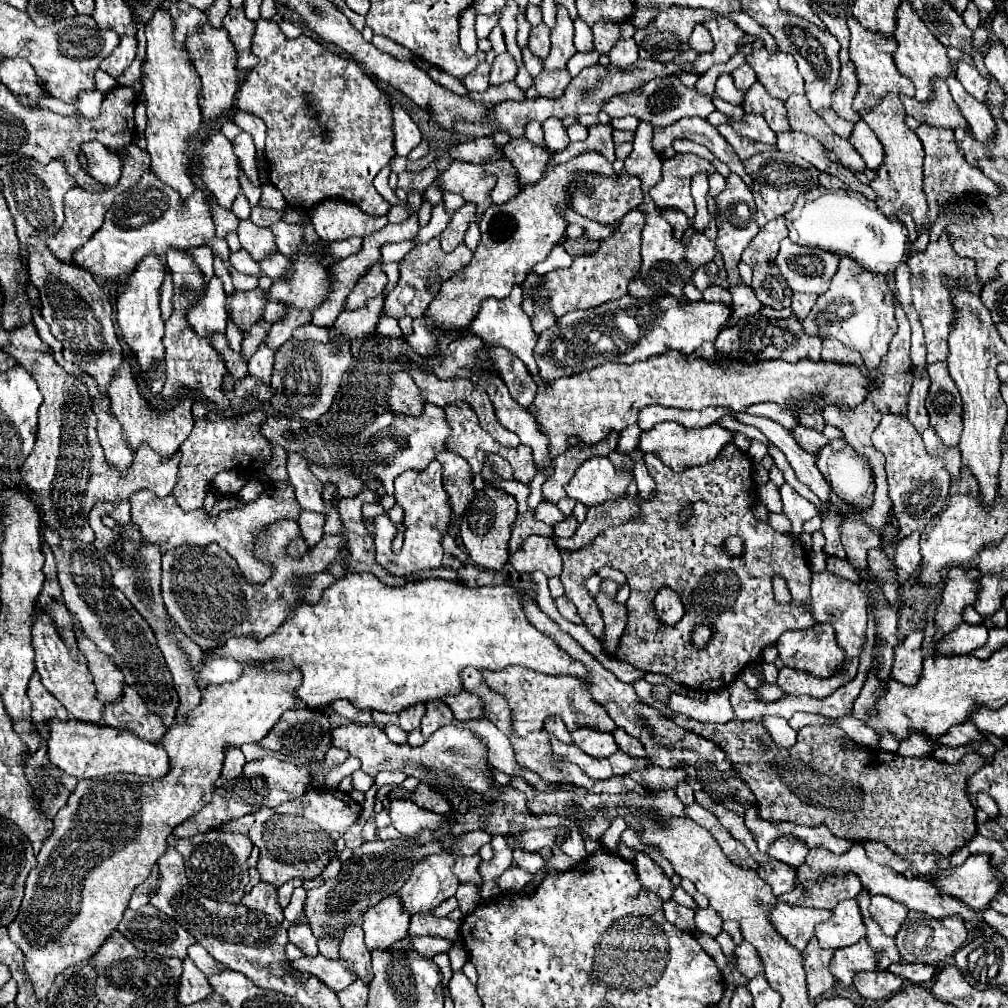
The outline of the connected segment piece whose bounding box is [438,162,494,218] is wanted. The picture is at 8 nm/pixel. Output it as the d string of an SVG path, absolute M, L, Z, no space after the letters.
M452 162L448 170L440 172L438 180L444 192L460 194L466 202L476 204L478 218L492 206L490 190L494 186L494 176L484 176L484 170L478 164Z

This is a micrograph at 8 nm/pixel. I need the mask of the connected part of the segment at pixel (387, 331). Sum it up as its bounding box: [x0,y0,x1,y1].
[376,314,402,336]

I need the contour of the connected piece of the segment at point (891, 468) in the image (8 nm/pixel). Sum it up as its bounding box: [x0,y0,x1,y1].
[872,414,950,536]

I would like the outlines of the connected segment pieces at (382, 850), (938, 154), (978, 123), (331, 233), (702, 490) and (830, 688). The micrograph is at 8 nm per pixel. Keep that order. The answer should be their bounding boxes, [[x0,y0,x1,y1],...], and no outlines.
[[304,838,430,936],[912,122,1000,224],[948,78,996,144],[310,200,388,240],[560,444,816,692],[778,658,858,698]]

